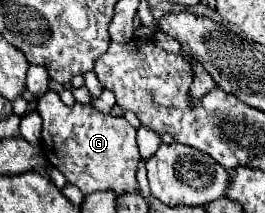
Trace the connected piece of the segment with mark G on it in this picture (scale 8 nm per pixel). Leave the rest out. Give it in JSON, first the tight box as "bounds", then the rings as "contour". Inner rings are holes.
{"bounds":[38,92,140,194],"contour":[[[46,92],[38,98],[38,114],[42,116],[42,150],[48,160],[64,174],[68,184],[78,186],[84,194],[116,190],[116,192],[138,192],[136,168],[140,152],[136,146],[136,130],[112,114],[102,114],[92,104],[74,104],[68,108],[56,92]]]}

